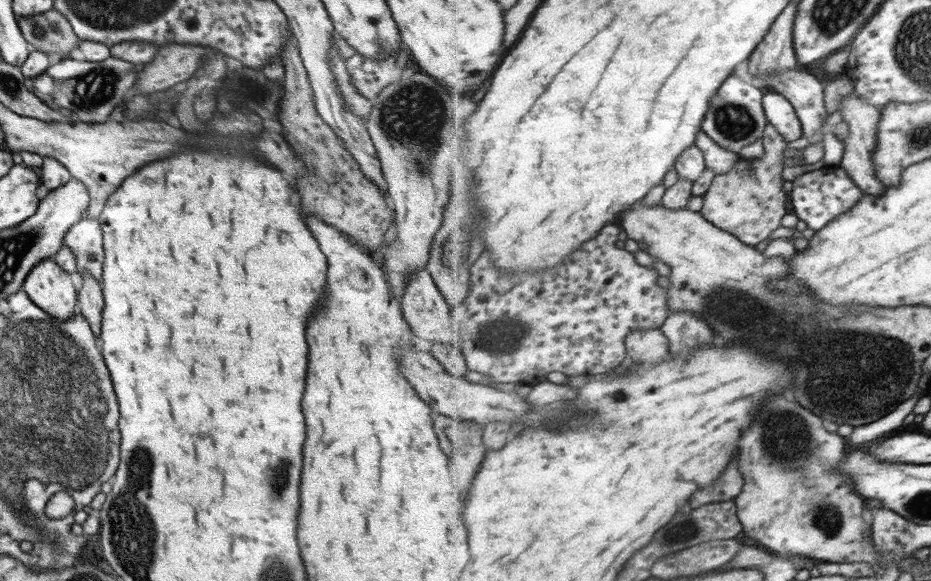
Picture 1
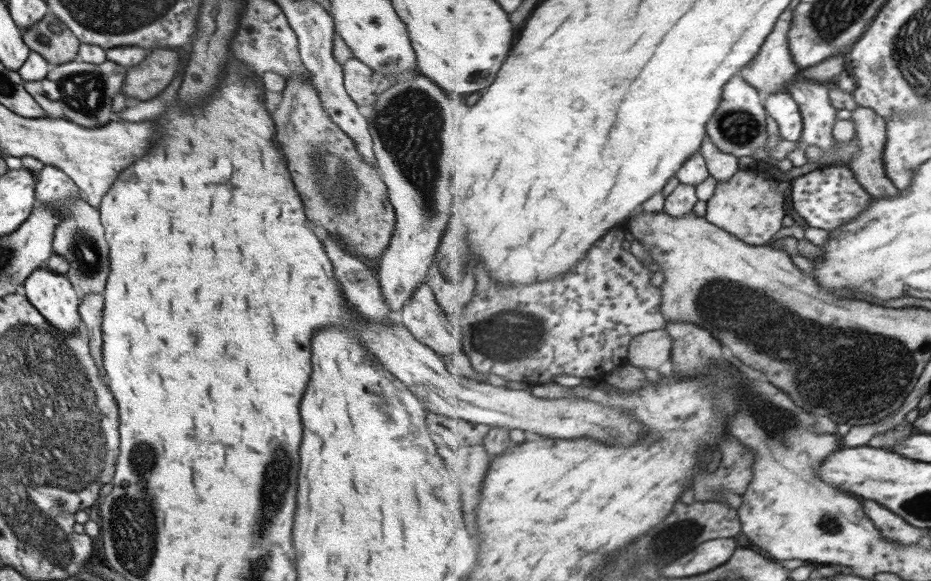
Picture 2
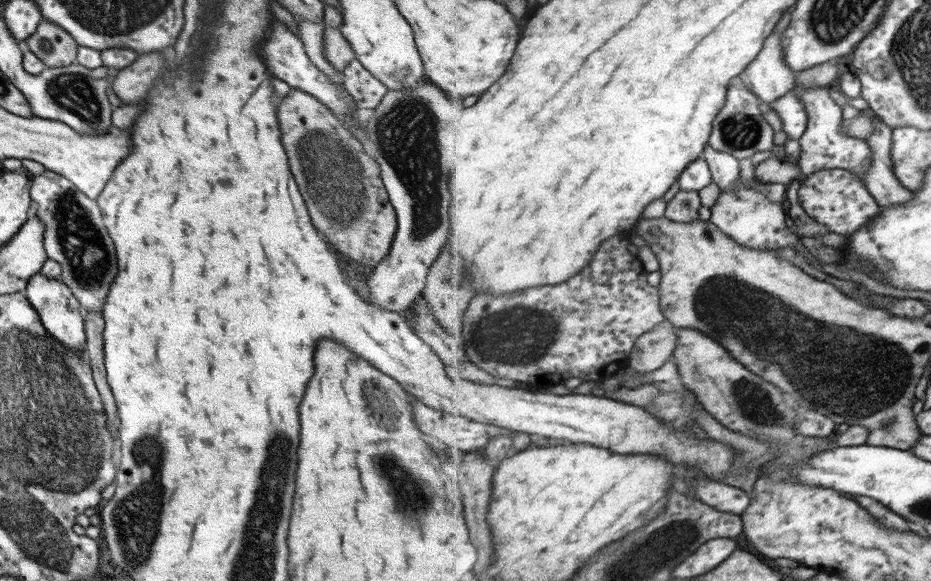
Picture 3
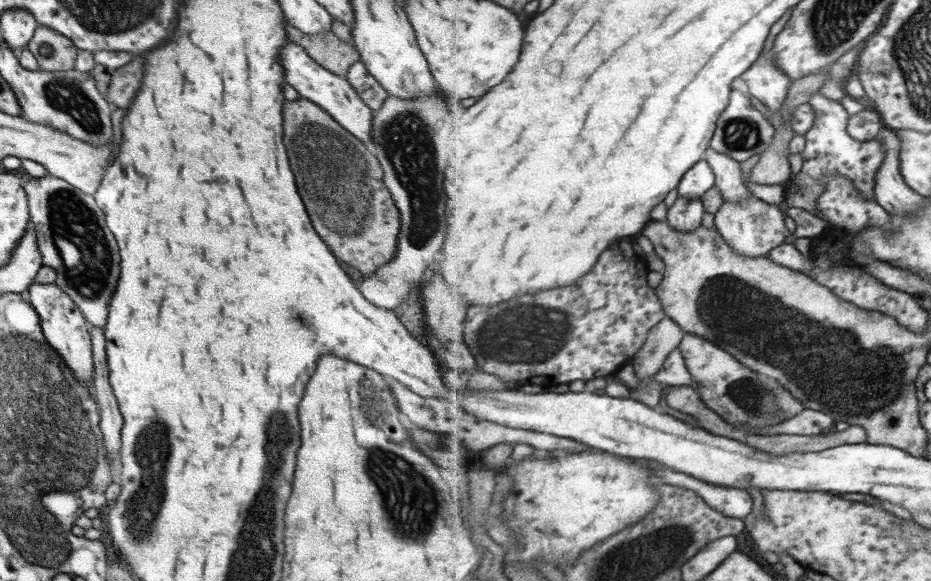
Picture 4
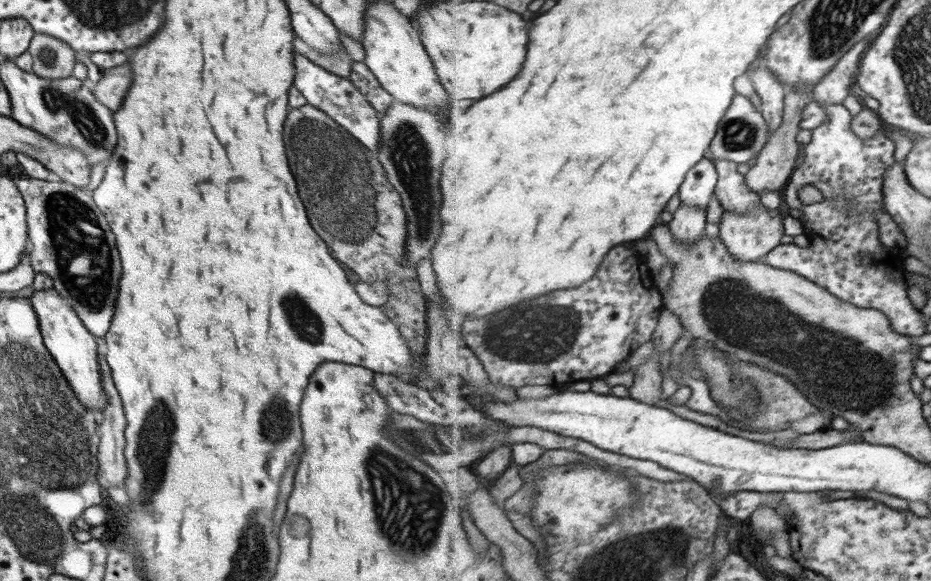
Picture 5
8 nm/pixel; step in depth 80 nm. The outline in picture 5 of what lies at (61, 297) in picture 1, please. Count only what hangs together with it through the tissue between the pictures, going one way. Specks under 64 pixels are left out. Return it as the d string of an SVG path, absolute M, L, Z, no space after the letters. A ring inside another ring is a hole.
M55 290L33 291L27 300L36 314L42 343L59 367L60 373L67 379L75 394L75 400L90 411L92 408L99 408L102 412L104 405L107 404L107 397L103 395L102 391L96 357L97 345L93 341L93 336L81 324L78 314L75 314L68 302L63 301Z

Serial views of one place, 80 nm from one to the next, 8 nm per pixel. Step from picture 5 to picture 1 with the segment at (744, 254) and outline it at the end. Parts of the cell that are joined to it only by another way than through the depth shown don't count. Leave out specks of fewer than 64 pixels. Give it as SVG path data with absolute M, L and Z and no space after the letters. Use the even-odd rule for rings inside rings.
M769 123L763 138L764 155L761 158L740 158L729 172L716 175L711 188L704 194L702 214L715 226L730 231L749 246L761 244L777 228L781 228L782 218L787 215L787 192L783 190L783 174L790 161L785 157L787 140Z

